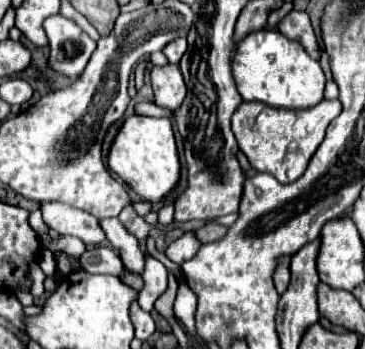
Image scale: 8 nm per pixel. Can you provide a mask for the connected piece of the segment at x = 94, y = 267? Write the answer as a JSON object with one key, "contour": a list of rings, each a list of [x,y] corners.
{"contour":[[[110,246],[88,248],[86,254],[80,258],[80,264],[82,264],[84,270],[88,270],[92,274],[114,274],[114,276],[120,276],[122,270],[124,270],[122,260],[118,258],[114,248],[110,248]]]}

